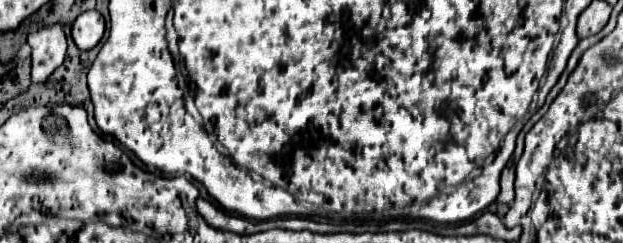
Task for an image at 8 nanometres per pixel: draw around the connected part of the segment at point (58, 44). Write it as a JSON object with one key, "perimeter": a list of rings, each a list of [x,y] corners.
{"perimeter":[[[62,24],[42,26],[28,34],[32,48],[32,82],[44,82],[66,56],[66,36]]]}

